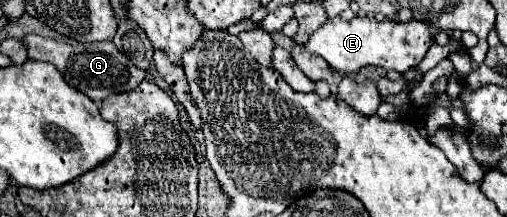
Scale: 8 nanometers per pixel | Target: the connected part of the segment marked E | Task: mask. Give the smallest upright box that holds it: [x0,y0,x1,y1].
[305,17,433,75]

